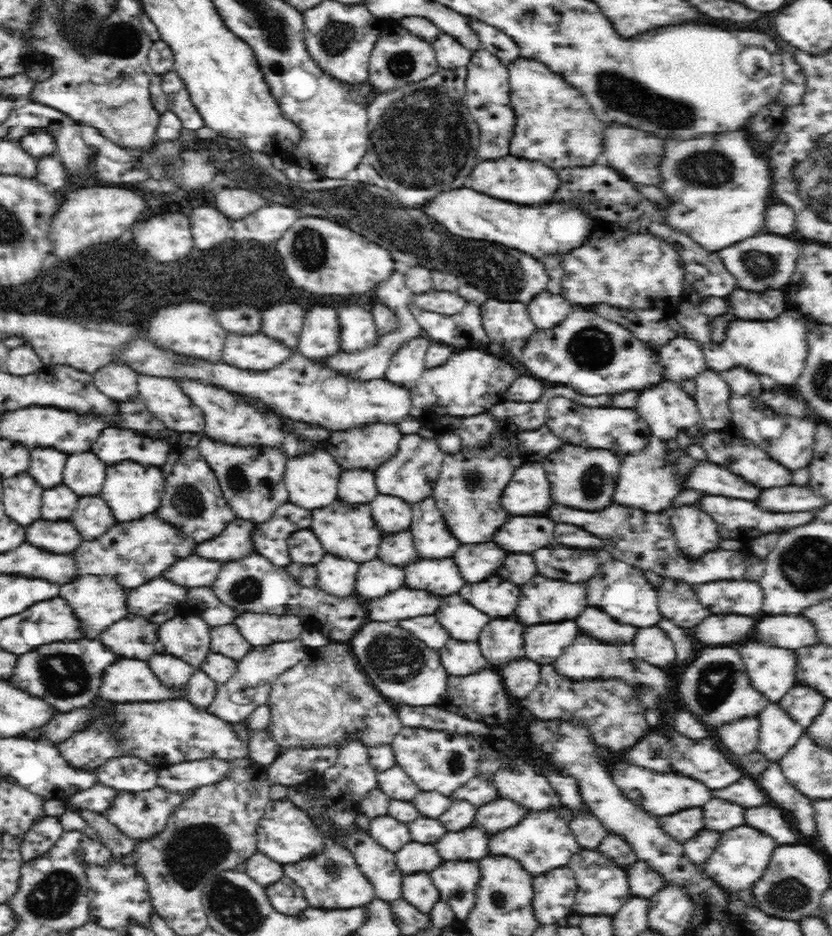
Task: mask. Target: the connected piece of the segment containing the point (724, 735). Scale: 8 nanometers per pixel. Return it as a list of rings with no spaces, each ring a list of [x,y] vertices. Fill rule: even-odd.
[[[750,716],[724,724],[716,728],[716,736],[734,756],[751,754],[759,744],[760,718]]]

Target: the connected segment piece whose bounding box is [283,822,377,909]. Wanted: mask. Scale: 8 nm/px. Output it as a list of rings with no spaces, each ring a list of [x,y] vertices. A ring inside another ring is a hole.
[[[316,824],[325,836],[326,854],[320,854],[312,860],[300,860],[299,863],[284,865],[284,873],[304,891],[310,906],[315,909],[356,908],[369,904],[377,897],[373,884],[363,875],[352,854],[336,843],[326,830],[326,825]]]

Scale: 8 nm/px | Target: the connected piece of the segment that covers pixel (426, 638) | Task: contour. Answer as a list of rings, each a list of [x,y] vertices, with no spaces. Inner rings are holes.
[[[418,616],[408,620],[398,620],[395,623],[404,630],[413,632],[416,638],[425,642],[430,648],[441,650],[451,639],[450,633],[436,620],[436,616]]]

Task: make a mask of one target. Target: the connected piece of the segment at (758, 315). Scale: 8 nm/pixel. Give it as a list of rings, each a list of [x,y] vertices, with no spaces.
[[[736,288],[728,298],[728,310],[744,320],[774,320],[787,309],[782,289],[766,289],[762,292]]]

